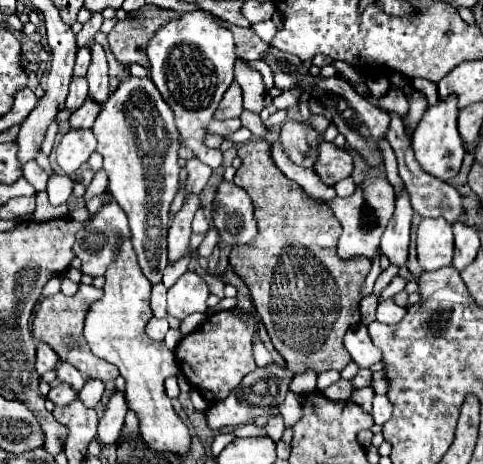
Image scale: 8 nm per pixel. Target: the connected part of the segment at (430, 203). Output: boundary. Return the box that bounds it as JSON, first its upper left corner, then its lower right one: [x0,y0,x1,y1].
[387,112,463,224]

